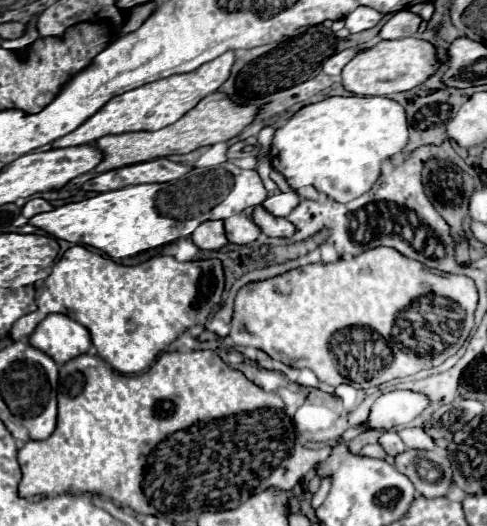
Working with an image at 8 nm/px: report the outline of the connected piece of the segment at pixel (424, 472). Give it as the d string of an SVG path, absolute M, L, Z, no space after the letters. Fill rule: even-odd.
M404 451L396 457L396 469L406 475L424 497L446 497L452 479L452 465L442 451Z

